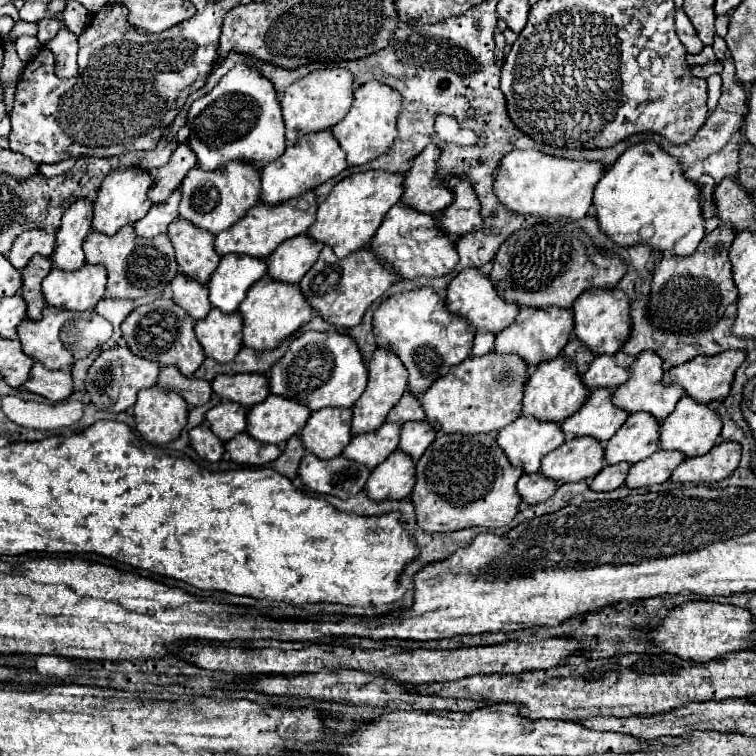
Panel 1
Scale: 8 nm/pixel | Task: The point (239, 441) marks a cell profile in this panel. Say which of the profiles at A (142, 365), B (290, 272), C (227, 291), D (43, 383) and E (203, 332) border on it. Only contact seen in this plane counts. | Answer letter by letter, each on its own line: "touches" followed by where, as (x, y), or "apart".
A: apart
B: apart
C: apart
D: apart
E: apart

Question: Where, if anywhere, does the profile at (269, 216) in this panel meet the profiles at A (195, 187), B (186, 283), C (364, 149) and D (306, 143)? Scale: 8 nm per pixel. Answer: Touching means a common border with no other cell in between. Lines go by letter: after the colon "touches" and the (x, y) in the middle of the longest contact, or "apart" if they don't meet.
A: touches (239, 218)
B: apart
C: apart
D: touches (287, 200)

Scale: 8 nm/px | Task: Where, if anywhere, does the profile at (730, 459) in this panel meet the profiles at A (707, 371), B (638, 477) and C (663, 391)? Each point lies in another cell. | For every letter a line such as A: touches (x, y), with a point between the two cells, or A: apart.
A: apart
B: touches (676, 467)
C: apart

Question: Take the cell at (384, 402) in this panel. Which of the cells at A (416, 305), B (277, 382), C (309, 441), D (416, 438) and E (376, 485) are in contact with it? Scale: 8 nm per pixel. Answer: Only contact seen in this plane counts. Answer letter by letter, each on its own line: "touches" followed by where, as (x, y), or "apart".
A: touches (400, 360)
B: touches (365, 386)
C: touches (351, 421)
D: apart
E: apart

